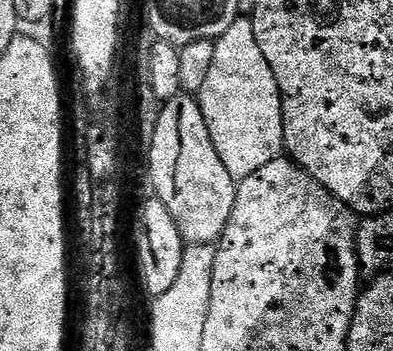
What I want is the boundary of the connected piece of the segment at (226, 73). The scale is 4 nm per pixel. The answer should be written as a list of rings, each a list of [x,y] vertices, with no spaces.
[[[236,19],[227,31],[213,42],[215,50],[211,66],[208,68],[204,85],[197,94],[203,119],[209,129],[212,147],[215,148],[225,171],[231,177],[242,179],[261,171],[265,163],[273,163],[284,152],[283,148],[283,99],[279,96],[277,79],[261,55],[255,33],[251,30],[250,20]]]

